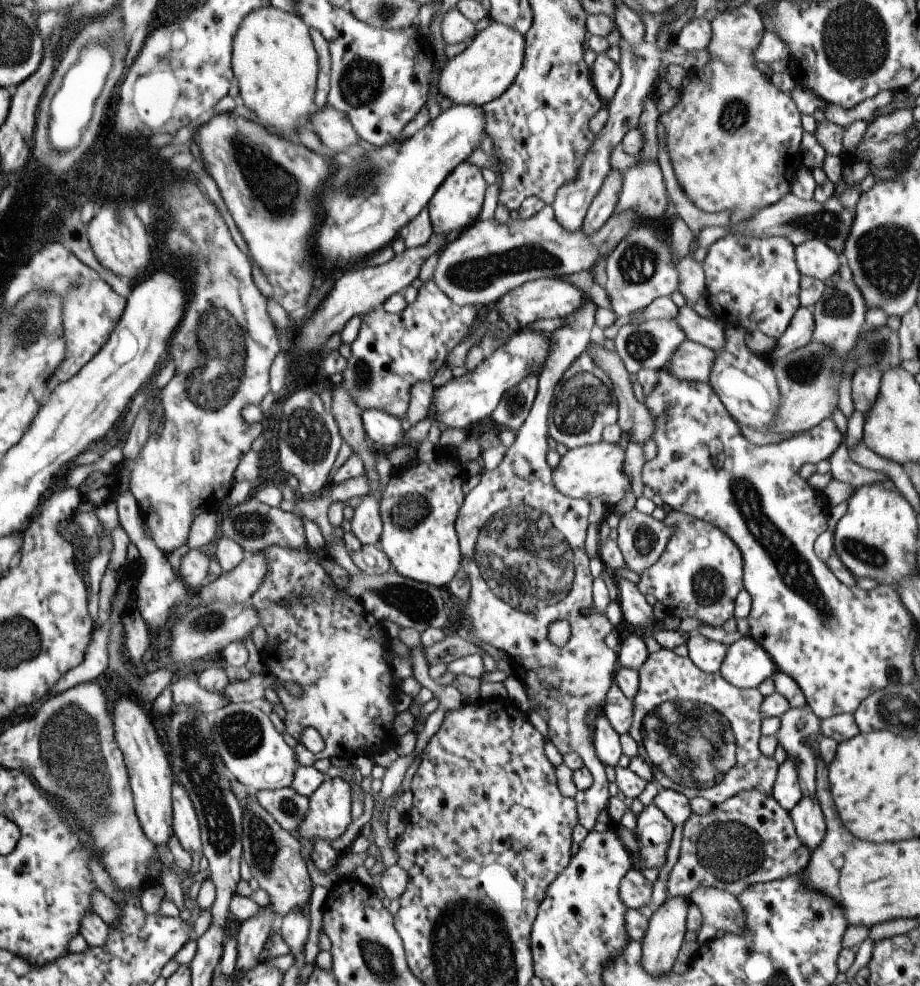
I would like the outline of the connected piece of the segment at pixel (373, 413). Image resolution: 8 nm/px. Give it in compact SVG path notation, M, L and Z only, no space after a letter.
M363 410L360 420L368 439L373 441L378 451L388 451L401 445L402 438L400 420L383 410Z

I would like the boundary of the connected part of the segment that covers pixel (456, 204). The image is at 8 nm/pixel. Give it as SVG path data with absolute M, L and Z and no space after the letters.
M461 162L435 190L435 194L426 205L434 234L445 234L449 239L467 229L478 219L486 188L480 169L469 162Z

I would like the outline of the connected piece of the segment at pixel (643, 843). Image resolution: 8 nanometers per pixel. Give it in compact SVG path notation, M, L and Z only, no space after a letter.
M654 806L644 807L637 816L635 824L634 839L637 841L639 851L637 852L637 863L633 866L641 871L643 869L659 868L666 860L666 852L669 848L674 825Z

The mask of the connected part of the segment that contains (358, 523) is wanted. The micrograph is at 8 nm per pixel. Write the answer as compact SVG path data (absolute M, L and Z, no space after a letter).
M365 494L354 509L353 518L349 521L351 533L361 546L378 546L382 532L378 499L374 495Z

